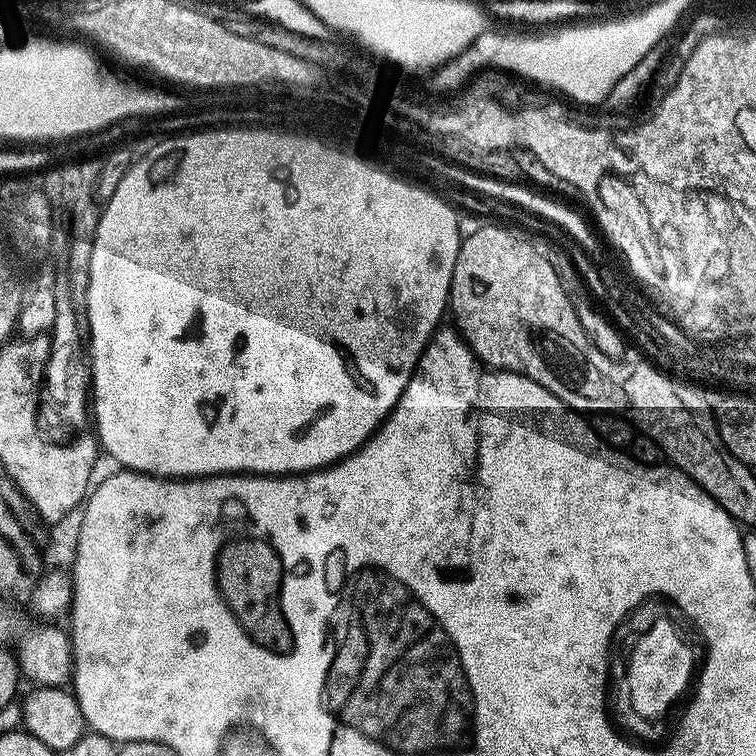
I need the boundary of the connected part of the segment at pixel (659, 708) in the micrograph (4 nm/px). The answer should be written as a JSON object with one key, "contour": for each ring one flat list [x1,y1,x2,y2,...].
{"contour":[[671,615,660,616,624,653,610,664,610,708,617,725,640,742,660,742,670,728,674,701,682,700,692,684,692,636,675,628]]}

